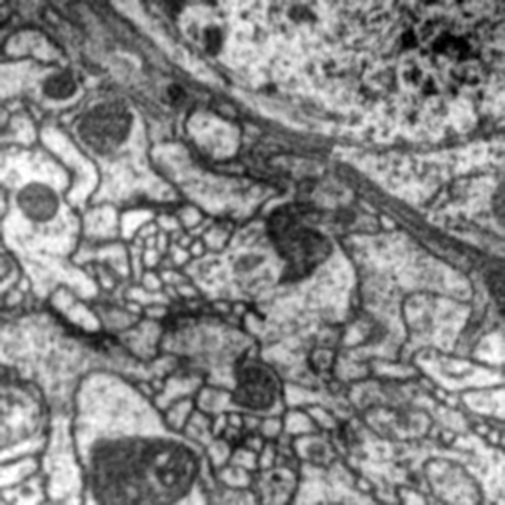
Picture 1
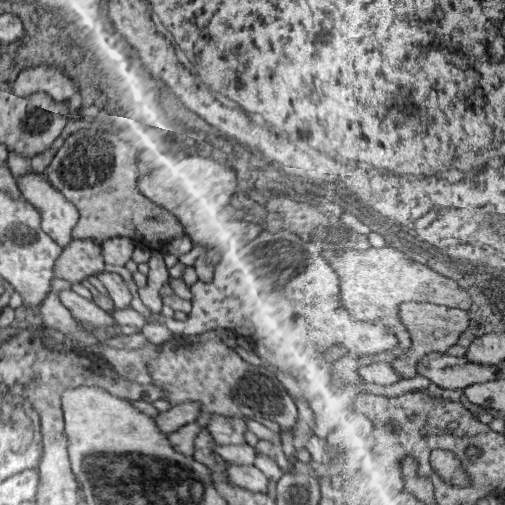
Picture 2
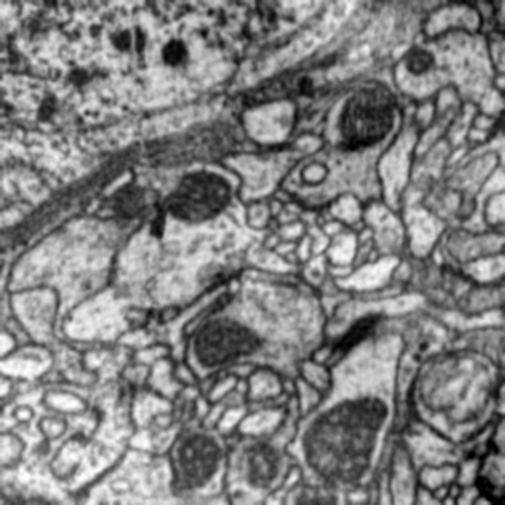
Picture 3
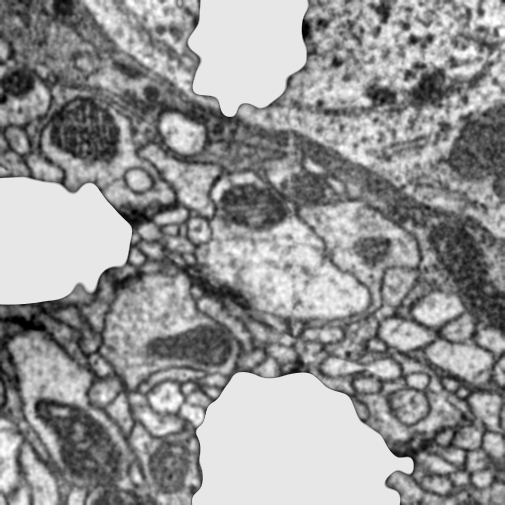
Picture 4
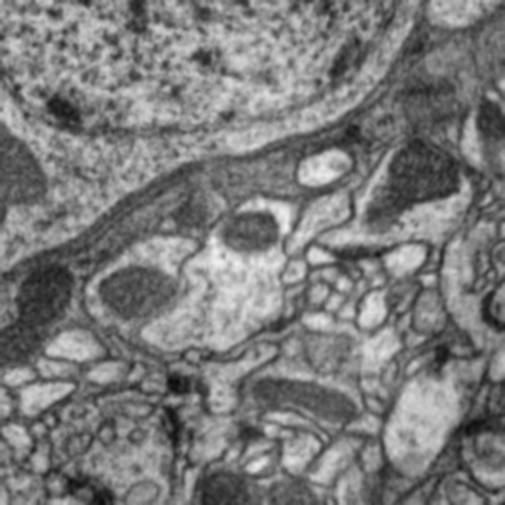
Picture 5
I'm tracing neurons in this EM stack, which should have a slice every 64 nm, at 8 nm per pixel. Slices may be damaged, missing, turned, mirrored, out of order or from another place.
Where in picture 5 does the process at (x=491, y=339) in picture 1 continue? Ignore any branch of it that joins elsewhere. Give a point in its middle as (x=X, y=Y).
(x=76, y=345)

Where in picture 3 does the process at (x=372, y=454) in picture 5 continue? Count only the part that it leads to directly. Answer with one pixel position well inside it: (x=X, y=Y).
(x=319, y=376)

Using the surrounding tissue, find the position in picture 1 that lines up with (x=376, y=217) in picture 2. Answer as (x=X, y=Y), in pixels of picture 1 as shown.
(x=382, y=196)

